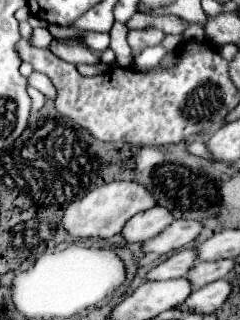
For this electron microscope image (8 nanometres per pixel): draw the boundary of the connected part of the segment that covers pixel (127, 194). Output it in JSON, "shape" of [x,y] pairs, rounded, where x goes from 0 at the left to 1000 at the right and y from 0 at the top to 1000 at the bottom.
{"shape":[[[471,566],[396,584],[338,622],[296,628],[263,659],[254,703],[288,734],[321,747],[371,747],[371,741],[463,747],[504,728],[521,691],[538,691],[563,666],[596,653],[629,653],[638,641],[646,622],[629,616],[629,603],[613,603],[613,591],[596,591],[596,578],[563,578],[554,566]]]}

